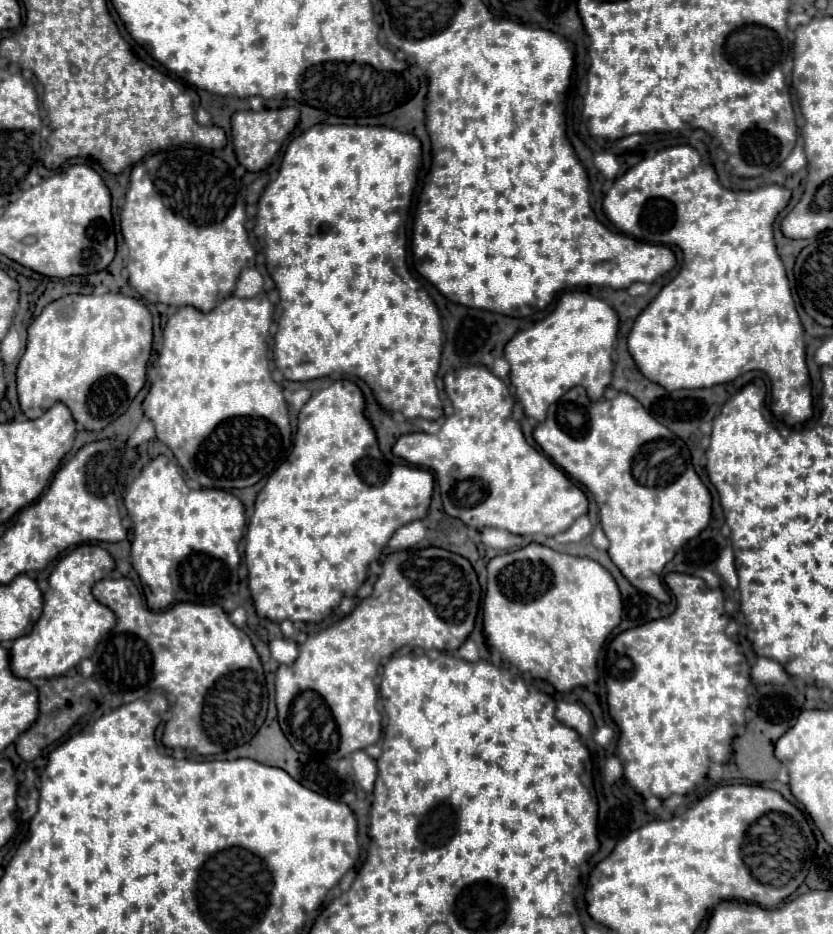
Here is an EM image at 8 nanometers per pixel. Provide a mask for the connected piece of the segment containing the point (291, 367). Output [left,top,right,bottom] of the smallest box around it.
[254,124,444,420]

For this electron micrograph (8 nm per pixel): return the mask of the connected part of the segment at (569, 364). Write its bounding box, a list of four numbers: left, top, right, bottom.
[504,292,618,422]

